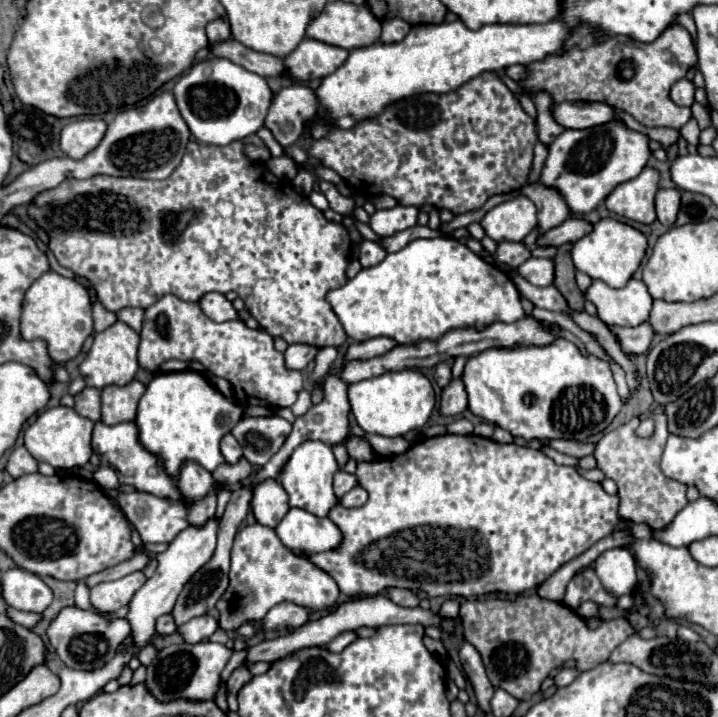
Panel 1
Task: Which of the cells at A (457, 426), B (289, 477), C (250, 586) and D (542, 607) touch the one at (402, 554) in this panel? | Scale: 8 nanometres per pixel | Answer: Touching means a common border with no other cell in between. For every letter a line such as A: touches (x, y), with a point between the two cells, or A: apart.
A: touches (459, 434)
B: touches (331, 508)
C: touches (327, 573)
D: touches (524, 593)

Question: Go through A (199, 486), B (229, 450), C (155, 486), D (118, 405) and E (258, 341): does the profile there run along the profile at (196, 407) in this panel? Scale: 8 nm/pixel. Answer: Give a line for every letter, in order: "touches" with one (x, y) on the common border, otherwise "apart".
A: touches (197, 463)
B: touches (220, 449)
C: touches (151, 451)
D: touches (138, 403)
E: touches (238, 402)

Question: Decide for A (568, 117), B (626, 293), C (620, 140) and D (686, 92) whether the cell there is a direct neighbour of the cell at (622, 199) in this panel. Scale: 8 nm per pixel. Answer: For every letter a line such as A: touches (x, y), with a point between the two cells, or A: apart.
A: apart
B: apart
C: touches (623, 181)
D: apart

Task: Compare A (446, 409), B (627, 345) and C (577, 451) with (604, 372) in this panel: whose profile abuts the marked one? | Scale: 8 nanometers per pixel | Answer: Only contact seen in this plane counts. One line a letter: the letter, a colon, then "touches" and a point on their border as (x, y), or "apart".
A: touches (465, 391)
B: apart
C: touches (566, 439)

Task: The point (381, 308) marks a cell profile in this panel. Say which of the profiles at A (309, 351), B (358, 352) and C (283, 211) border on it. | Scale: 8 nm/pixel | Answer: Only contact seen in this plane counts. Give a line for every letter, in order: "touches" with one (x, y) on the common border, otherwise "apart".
A: apart
B: touches (378, 337)
C: touches (333, 310)

